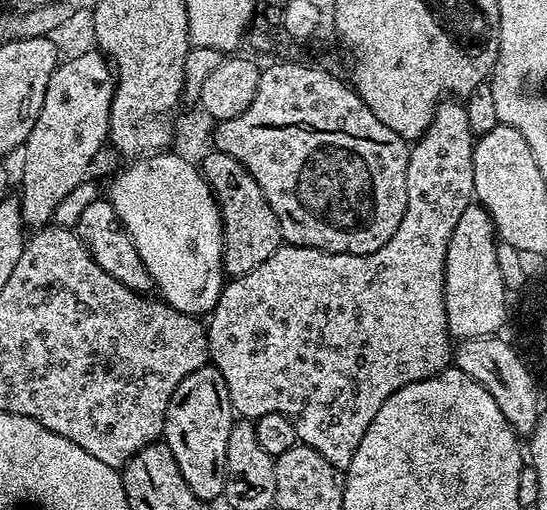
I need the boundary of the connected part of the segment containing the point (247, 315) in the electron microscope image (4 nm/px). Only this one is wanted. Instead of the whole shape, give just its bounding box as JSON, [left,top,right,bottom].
[205,97,476,469]

